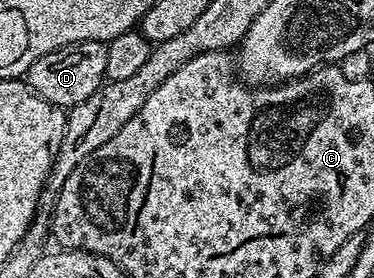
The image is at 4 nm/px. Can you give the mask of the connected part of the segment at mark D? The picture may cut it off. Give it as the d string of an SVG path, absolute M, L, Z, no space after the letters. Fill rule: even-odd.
M99 41L85 43L68 43L65 47L55 49L43 57L39 57L25 72L24 82L29 84L43 101L56 107L70 108L87 101L91 93L95 93L106 82L107 46Z

